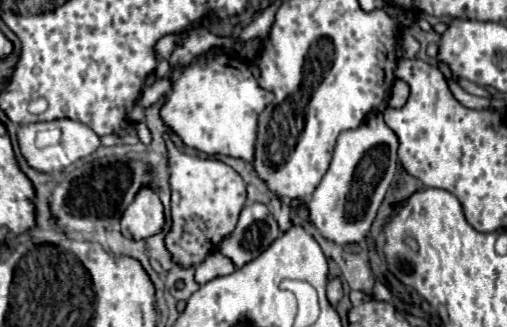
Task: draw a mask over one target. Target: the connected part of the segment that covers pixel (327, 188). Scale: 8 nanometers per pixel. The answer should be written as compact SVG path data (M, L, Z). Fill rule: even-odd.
M370 114L364 124L338 136L332 164L308 202L310 220L324 238L336 244L364 242L376 218L378 206L394 178L398 166L398 138L386 126L382 114Z

